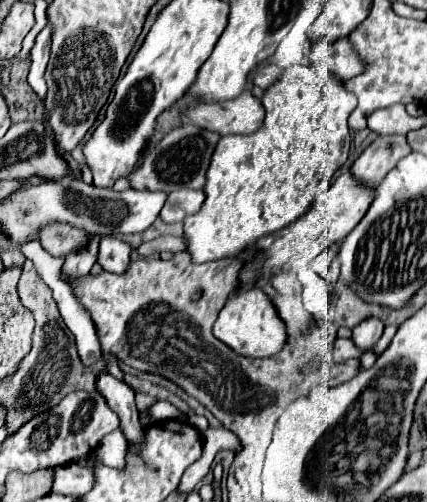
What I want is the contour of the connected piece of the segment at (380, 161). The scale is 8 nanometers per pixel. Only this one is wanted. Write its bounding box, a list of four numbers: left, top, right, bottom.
[351,134,411,188]

